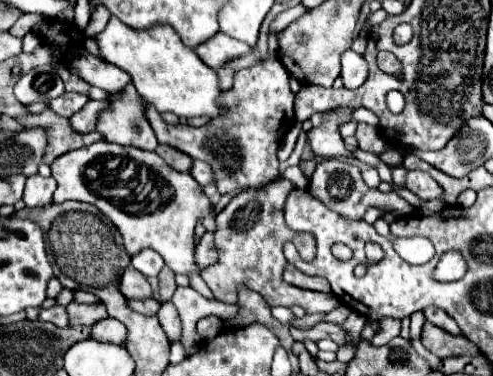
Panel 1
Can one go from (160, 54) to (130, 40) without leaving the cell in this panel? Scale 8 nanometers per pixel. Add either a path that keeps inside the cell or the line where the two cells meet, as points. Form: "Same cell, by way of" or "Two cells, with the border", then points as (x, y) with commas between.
Same cell, by way of (146, 47)

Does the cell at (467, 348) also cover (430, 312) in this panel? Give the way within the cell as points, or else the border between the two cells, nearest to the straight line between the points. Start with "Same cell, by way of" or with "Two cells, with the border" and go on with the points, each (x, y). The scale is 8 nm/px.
Two cells, with the border (426, 320), (440, 327), (443, 331), (448, 331), (451, 335), (459, 336), (462, 334)

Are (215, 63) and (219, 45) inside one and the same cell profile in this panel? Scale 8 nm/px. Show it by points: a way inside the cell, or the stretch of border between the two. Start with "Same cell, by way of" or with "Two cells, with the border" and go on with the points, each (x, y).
Same cell, by way of (215, 54)

